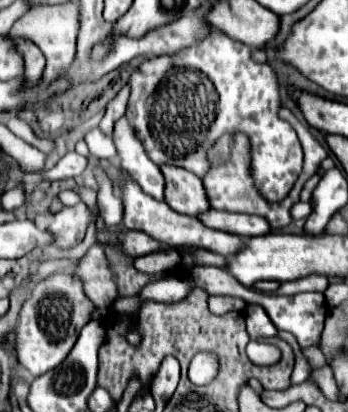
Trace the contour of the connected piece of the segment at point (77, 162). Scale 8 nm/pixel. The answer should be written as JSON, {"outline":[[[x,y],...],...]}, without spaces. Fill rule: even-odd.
{"outline":[[[67,153],[51,171],[47,171],[47,179],[75,179],[77,175],[81,175],[87,167],[87,159],[73,153]]]}

